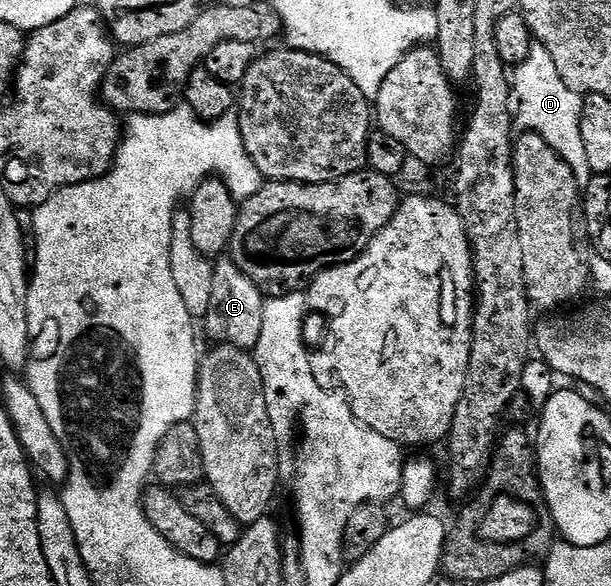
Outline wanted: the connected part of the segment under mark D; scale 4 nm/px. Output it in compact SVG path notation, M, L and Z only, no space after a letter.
M535 42L529 50L529 56L522 64L517 65L512 72L511 93L514 101L515 127L521 132L539 133L542 138L560 156L568 166L572 167L573 176L577 179L579 187L584 188L589 184L594 173L588 164L588 152L584 145L583 130L580 122L583 121L584 98L578 92L572 91L564 83L564 78L560 77L560 72L556 69L556 62L552 59L552 54L540 43Z

